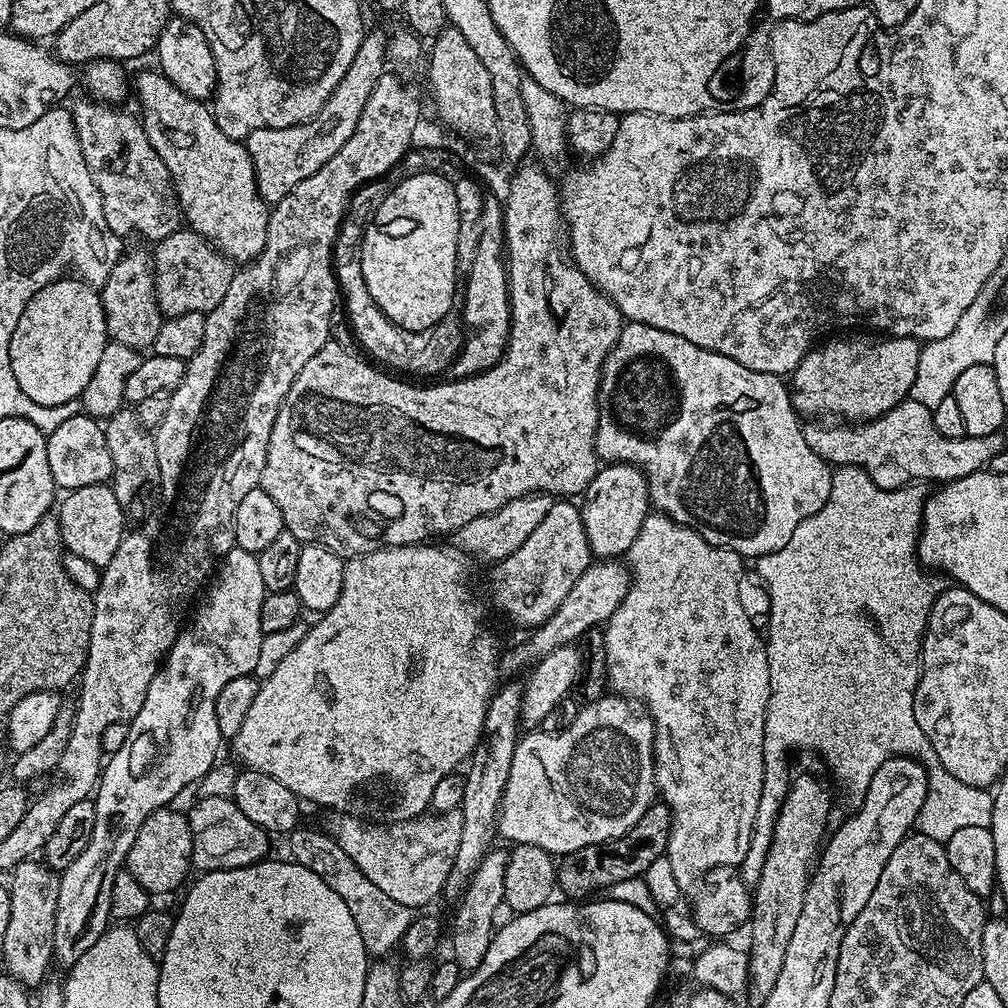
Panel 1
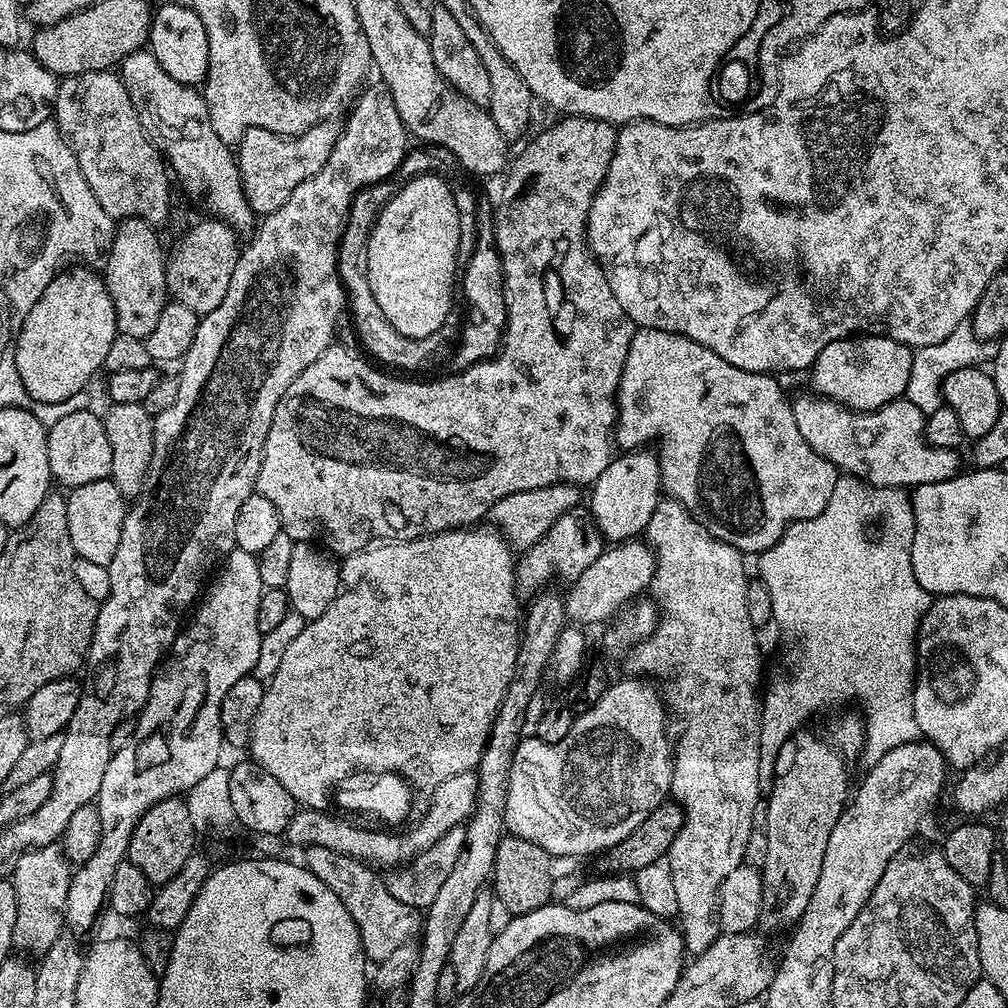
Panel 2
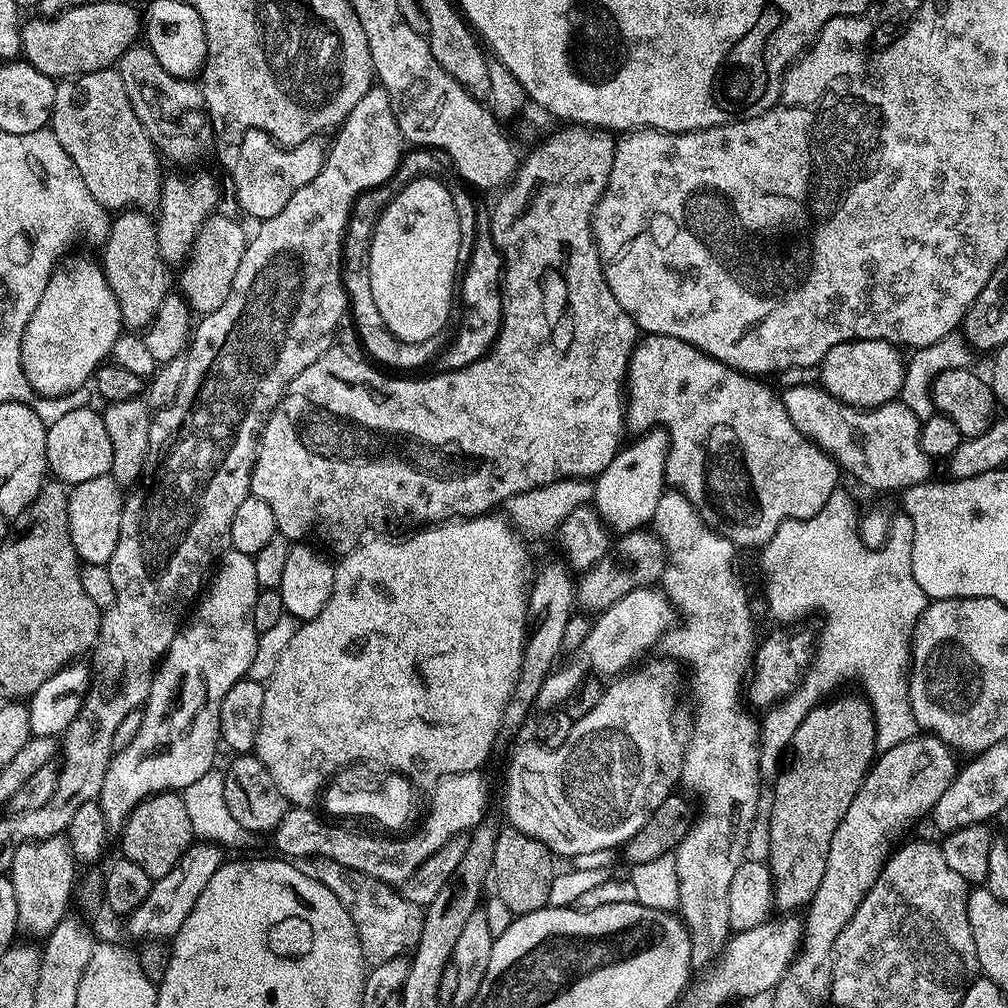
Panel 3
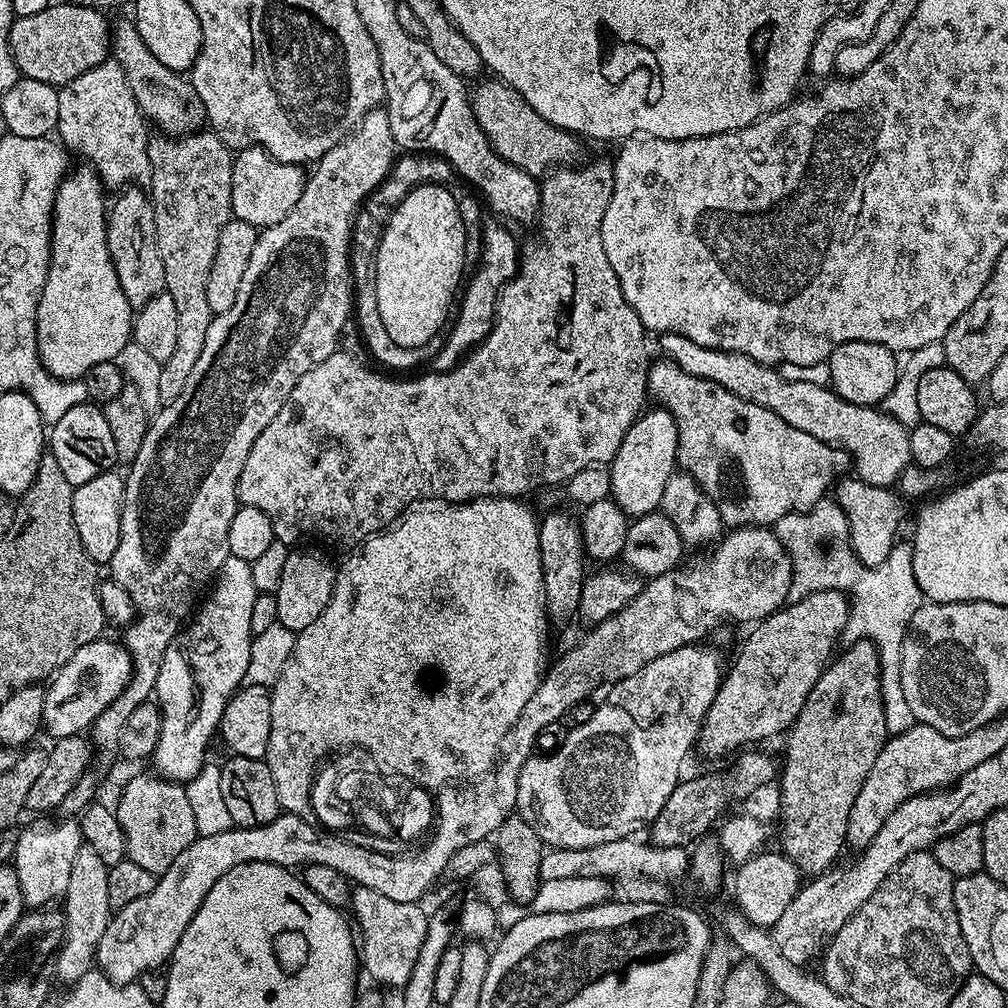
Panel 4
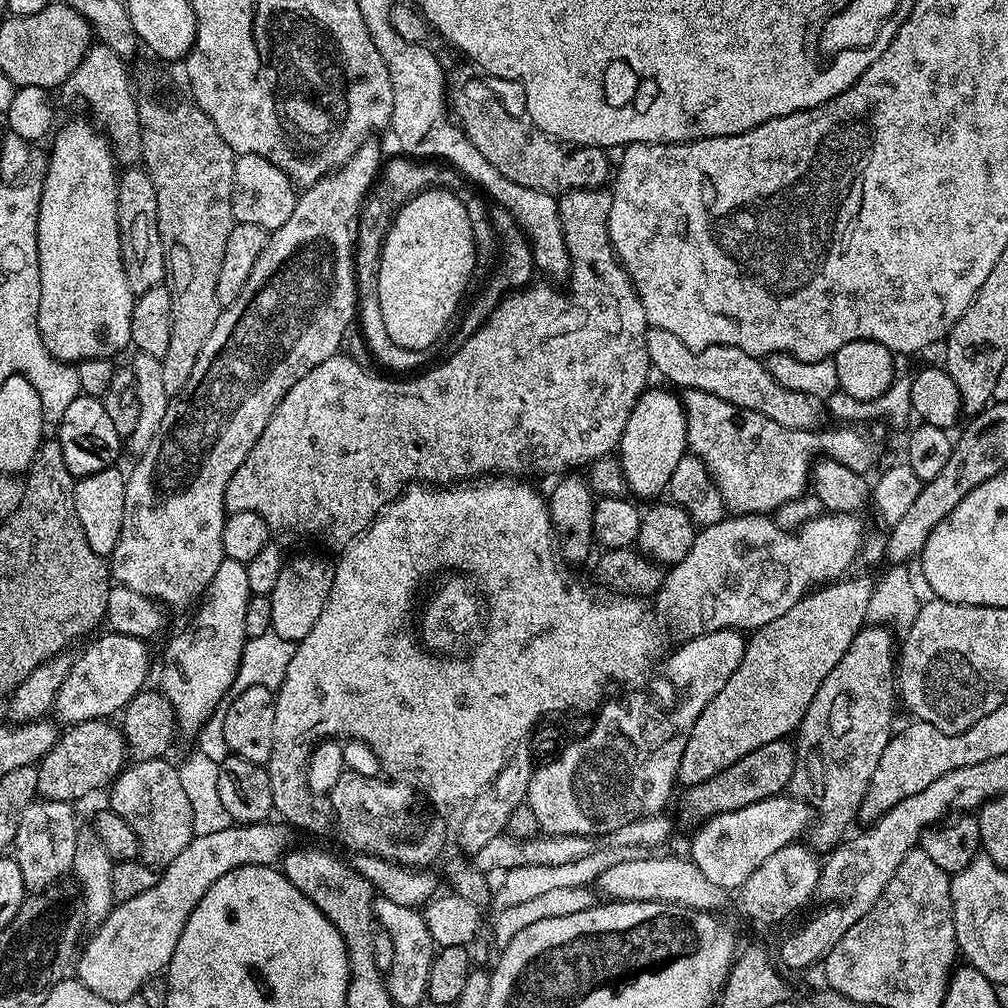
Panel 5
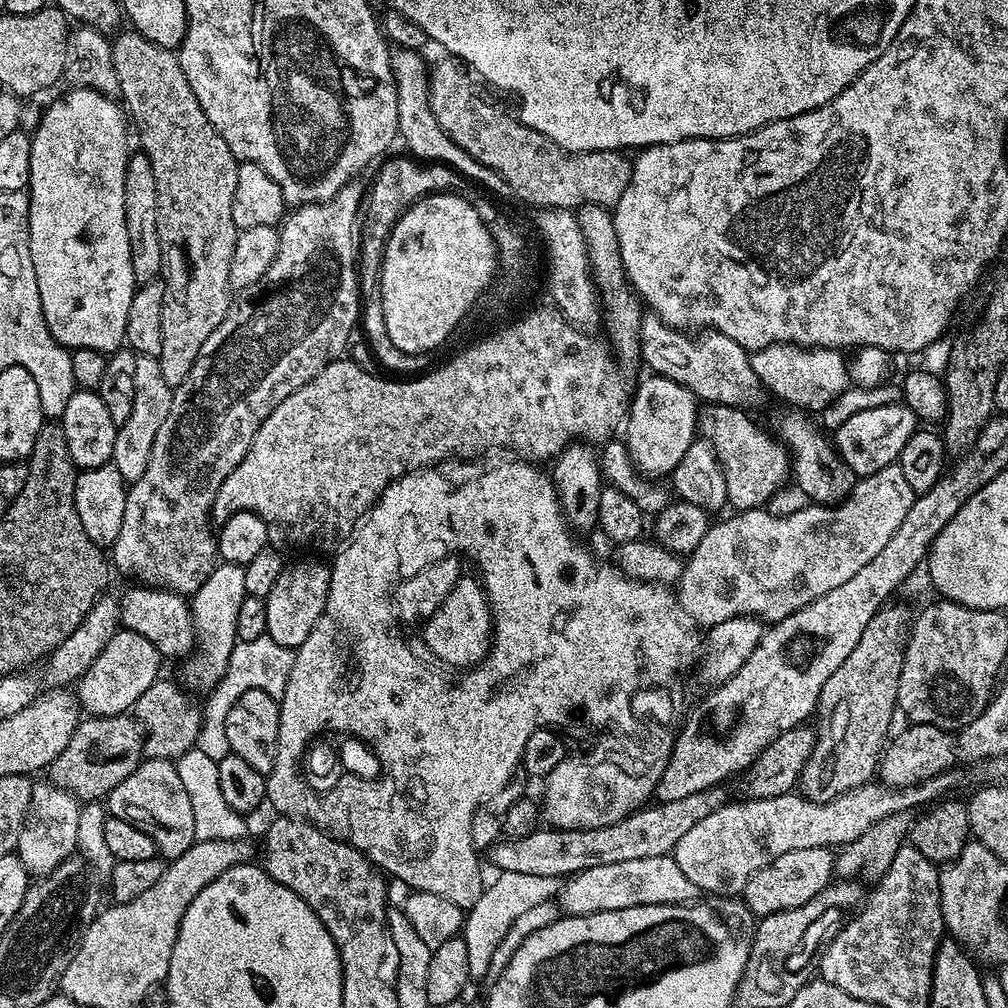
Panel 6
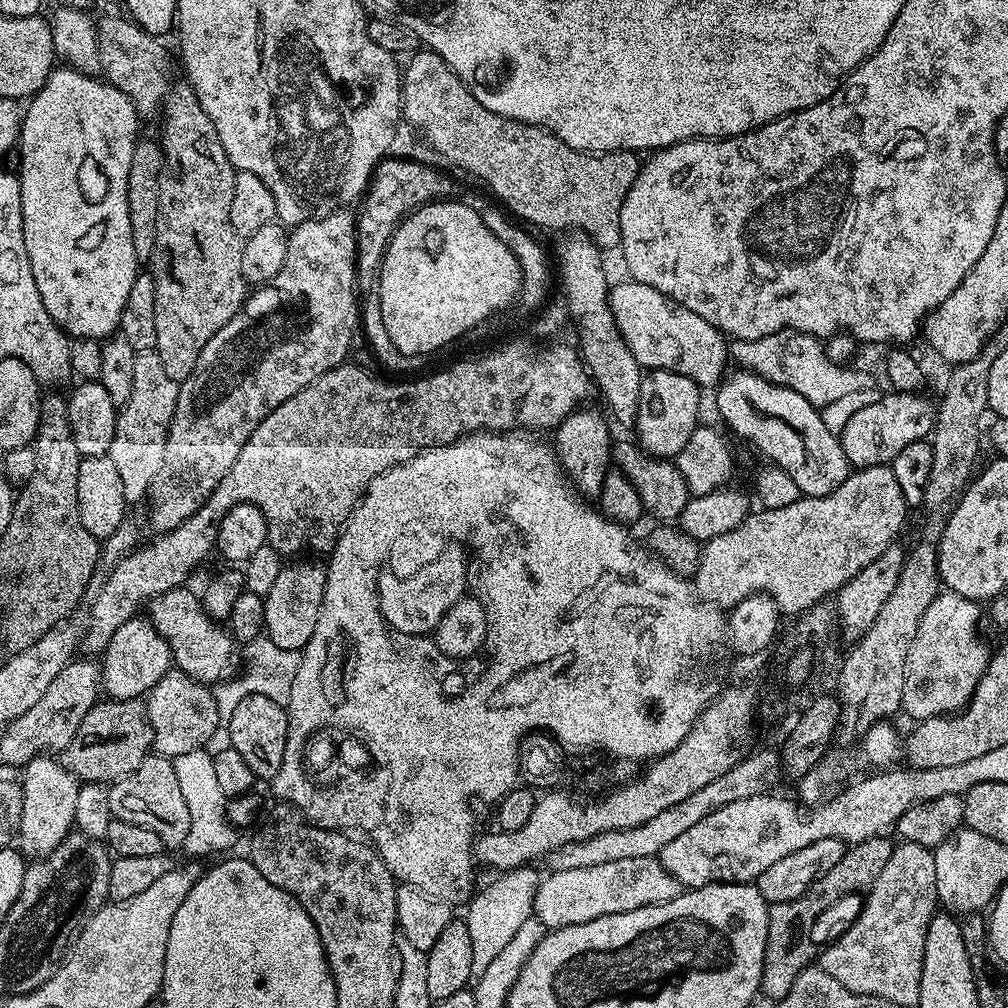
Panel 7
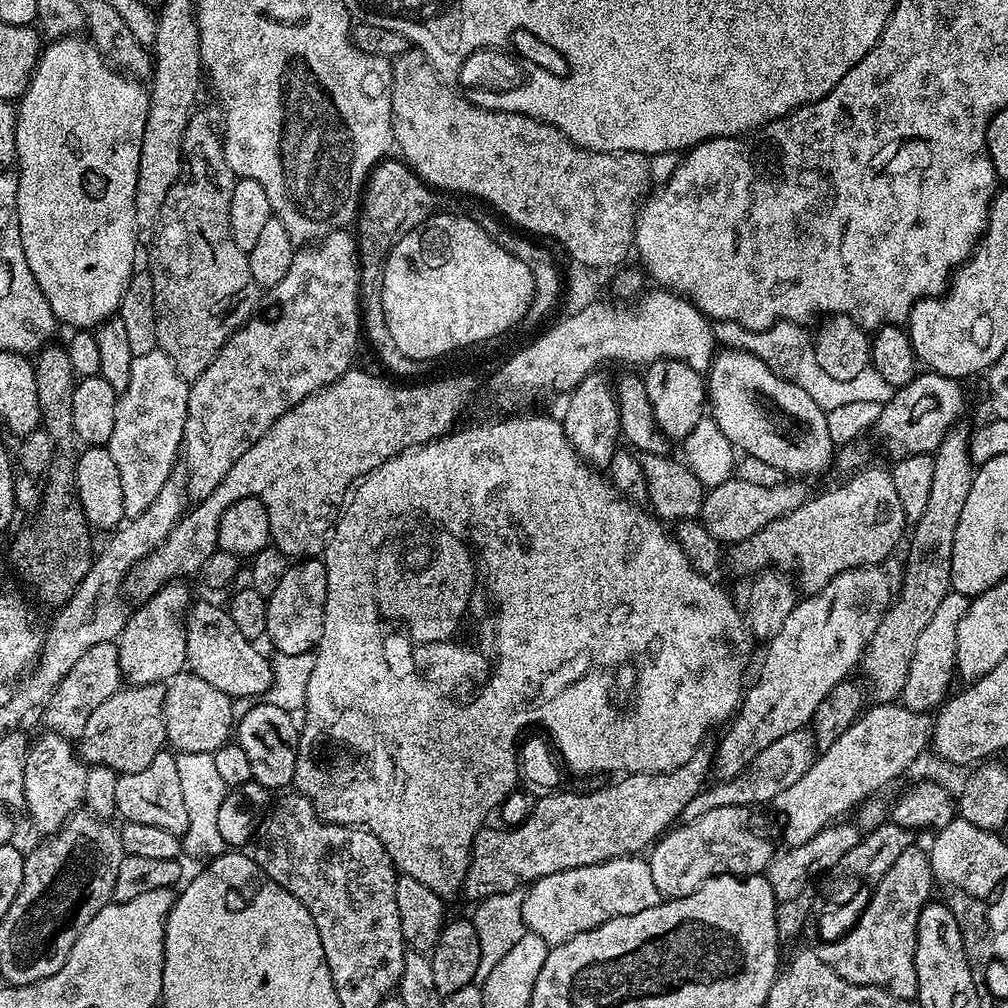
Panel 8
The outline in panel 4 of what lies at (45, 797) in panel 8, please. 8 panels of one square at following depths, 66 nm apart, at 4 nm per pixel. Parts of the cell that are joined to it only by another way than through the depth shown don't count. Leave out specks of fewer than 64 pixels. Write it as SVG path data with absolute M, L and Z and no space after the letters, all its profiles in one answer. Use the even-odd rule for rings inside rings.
M59 818L53 824L36 824L16 837L14 867L18 874L18 886L25 905L32 910L44 910L61 899L70 883L70 869L74 854L82 843L80 825L72 818Z

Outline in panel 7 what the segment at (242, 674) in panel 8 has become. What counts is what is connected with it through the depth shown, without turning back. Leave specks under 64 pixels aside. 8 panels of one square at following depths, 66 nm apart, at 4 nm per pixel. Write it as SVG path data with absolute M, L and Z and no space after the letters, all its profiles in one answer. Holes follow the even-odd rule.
M181 586L174 590L166 590L166 594L158 594L153 600L147 601L146 612L147 619L152 621L152 625L166 638L166 642L172 651L172 658L177 669L180 669L193 679L200 681L207 686L215 686L225 680L231 680L237 675L236 656L238 660L238 645L232 639L231 632L223 623L212 619L212 616L204 608L203 599L191 592L191 587Z

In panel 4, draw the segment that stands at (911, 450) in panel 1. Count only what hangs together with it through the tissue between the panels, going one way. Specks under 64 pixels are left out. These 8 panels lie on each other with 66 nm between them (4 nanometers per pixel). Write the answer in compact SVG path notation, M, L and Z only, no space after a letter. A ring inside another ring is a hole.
M673 332L663 333L659 340L664 351L661 353L682 370L714 382L738 398L774 410L774 414L794 430L802 430L835 448L846 450L854 472L856 468L855 475L868 484L879 488L895 485L912 464L909 429L905 421L894 418L879 407L851 404L831 387L815 385L814 382L787 381L775 367L754 362L754 358L746 354L700 348L690 342L690 338L682 338Z

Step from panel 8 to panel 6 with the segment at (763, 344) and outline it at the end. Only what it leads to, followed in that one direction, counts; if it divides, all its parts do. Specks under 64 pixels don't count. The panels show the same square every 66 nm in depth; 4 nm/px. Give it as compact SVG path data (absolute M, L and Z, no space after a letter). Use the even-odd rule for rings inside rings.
M772 343L749 355L751 366L765 389L790 403L787 405L811 412L822 412L849 387L847 361L839 349L804 348L800 344Z

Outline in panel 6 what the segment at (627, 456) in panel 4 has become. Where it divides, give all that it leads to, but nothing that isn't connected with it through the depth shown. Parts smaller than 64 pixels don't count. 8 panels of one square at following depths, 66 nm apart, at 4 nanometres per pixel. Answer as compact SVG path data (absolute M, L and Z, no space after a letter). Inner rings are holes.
M648 374L641 384L639 381L635 385L626 413L626 423L622 428L622 439L628 445L630 458L639 472L653 478L667 477L674 470L674 466L678 466L678 462L682 462L682 454L686 454L686 450L690 450L690 446L697 436L698 401L689 388L670 378L655 374Z

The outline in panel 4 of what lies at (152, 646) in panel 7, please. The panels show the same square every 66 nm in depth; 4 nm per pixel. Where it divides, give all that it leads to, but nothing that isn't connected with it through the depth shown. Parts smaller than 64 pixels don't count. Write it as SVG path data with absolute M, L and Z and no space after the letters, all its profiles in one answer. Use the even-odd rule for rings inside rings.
M101 638L82 646L66 666L59 668L51 677L44 694L45 733L61 740L67 736L87 733L98 714L110 706L122 694L132 677L132 656L119 643Z

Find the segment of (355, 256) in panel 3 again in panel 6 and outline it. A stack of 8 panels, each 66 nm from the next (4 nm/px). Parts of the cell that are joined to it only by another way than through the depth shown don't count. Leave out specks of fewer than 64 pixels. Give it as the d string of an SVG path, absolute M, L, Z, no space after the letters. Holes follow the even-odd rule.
M404 156L383 161L385 164L377 170L372 185L366 188L366 195L362 200L362 215L358 220L358 283L362 301L362 328L364 324L364 336L368 339L373 354L392 374L416 374L429 367L429 357L425 353L406 354L398 350L398 346L390 342L390 334L386 334L386 318L382 318L380 271L384 265L384 251L392 228L400 215L423 196L434 192L447 192L452 188L452 184L460 184L465 178L455 168L449 168L446 164L421 162L419 159Z

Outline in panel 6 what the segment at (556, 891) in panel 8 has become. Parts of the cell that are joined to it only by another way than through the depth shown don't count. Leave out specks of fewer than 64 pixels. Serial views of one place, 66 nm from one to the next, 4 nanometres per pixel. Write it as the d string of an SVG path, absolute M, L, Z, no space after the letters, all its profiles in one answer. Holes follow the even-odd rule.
M669 854L658 858L630 858L630 862L610 862L610 866L594 866L567 877L558 888L558 908L569 916L581 916L647 904L687 904L697 896L694 882L678 870L675 855Z

